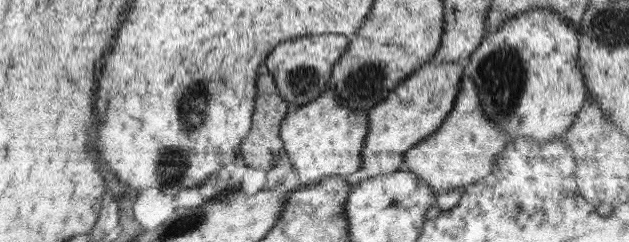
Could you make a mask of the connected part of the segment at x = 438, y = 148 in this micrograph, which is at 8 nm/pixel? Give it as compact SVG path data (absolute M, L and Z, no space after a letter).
M464 76L459 86L453 108L443 123L431 135L414 144L402 159L403 167L414 172L432 188L435 196L452 188L462 189L491 174L493 159L511 141L483 112L477 88L469 76Z

